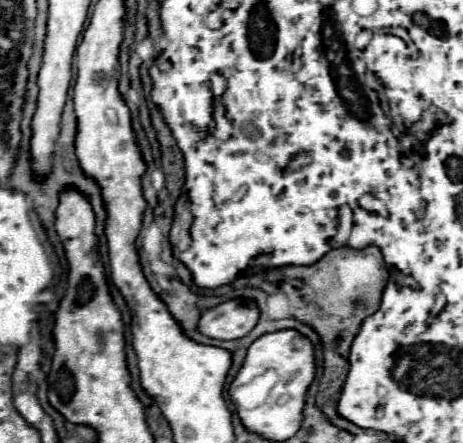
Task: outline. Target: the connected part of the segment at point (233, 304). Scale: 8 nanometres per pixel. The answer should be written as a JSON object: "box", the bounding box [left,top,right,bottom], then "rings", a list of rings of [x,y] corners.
{"box":[199,301,257,339],"rings":[[[225,301],[213,309],[207,309],[199,319],[201,335],[209,339],[241,339],[257,323],[257,307],[243,305],[239,301]]]}

